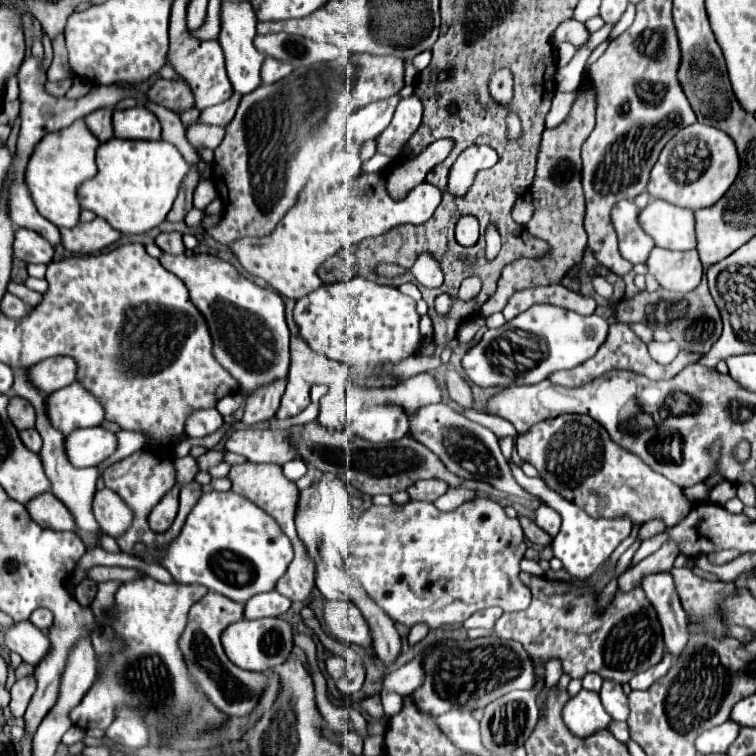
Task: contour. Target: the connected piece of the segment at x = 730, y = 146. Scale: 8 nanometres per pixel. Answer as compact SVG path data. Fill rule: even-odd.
M695 123L695 125L683 127L663 147L663 151L659 155L659 161L655 163L655 167L651 171L647 193L655 199L669 201L671 205L697 211L697 209L703 209L703 207L709 207L709 205L717 203L725 195L725 191L731 187L731 183L735 181L737 171L739 171L739 155L737 155L737 149L735 149L735 143L731 141L731 137L727 133L715 129L715 127ZM679 161L683 161L683 167L689 167L689 161L691 163L693 161L703 161L701 163L703 165L701 175L697 179L685 177L685 181L677 181L677 171L681 169Z

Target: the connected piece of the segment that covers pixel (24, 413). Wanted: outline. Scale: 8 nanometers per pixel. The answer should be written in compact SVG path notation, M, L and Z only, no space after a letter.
M13 397L7 409L9 409L9 417L11 417L13 425L19 431L35 427L35 411L33 411L33 407L31 407L29 401L25 401L21 397Z

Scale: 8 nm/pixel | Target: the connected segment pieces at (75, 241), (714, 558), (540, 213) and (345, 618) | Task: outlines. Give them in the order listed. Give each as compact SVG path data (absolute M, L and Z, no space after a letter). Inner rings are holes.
M95 217L91 223L79 223L73 229L61 229L61 243L73 253L97 253L119 239L121 233L101 217Z
M717 551L717 553L707 555L707 557L713 565L723 565L723 563L729 563L731 559L735 559L737 555L739 555L739 551Z
M581 83L575 91L577 99L567 115L567 119L557 125L555 129L545 129L543 141L541 141L541 153L539 153L539 165L537 165L537 177L531 187L531 195L535 201L535 215L527 223L527 231L549 243L549 253L537 259L517 259L511 265L503 269L503 275L499 277L499 287L495 295L481 307L483 317L489 317L497 311L503 311L509 297L527 287L537 285L553 285L563 279L563 275L581 263L585 249L587 249L587 235L583 227L585 219L585 197L581 189L581 145L591 135L595 127L595 99L593 89L589 83Z
M325 601L323 603L323 617L329 627L329 631L345 641L345 643L357 643L363 647L371 645L369 627L361 615L361 611L349 603L349 601Z

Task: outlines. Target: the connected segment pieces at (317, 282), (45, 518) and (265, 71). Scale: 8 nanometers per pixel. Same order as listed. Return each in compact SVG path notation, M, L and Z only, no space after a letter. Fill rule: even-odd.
M361 173L357 179L353 179L347 189L343 187L343 197L337 197L333 203L305 203L303 193L299 195L297 203L289 213L279 221L275 231L261 239L241 239L233 243L233 253L239 259L239 263L253 275L265 279L275 291L289 299L301 299L323 285L323 281L317 275L317 269L323 265L325 259L333 257L339 249L357 245L359 241L367 237L383 235L385 231L391 231L397 225L421 225L427 223L441 202L442 193L437 187L423 183L417 185L407 199L393 201L385 191L385 177L383 173L365 175Z
M41 495L31 499L27 505L27 511L31 519L45 529L77 533L77 525L73 521L71 511L55 495Z
M265 57L265 65L261 67L261 81L263 85L271 85L283 77L287 77L293 71L293 67L289 67L289 63L279 63L277 59Z

